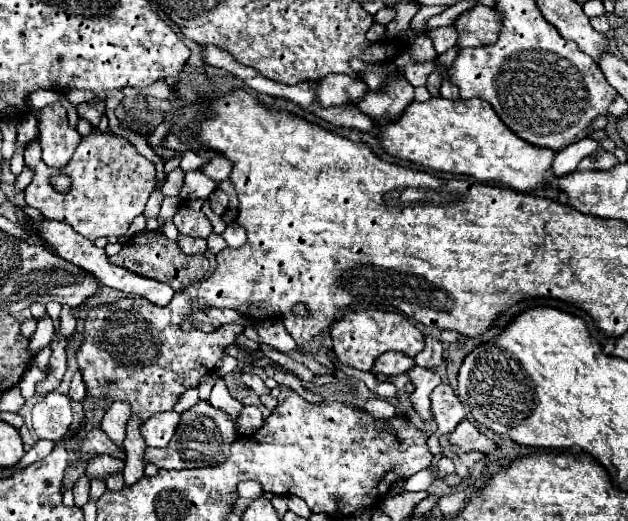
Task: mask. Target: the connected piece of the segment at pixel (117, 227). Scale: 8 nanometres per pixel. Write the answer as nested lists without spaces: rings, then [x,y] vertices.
[[[94,127],[90,135],[82,137],[68,165],[60,169],[60,173],[72,177],[72,191],[66,195],[60,195],[50,187],[50,177],[58,175],[58,171],[42,161],[38,139],[28,143],[24,159],[26,165],[36,171],[32,183],[24,189],[26,203],[48,219],[68,223],[76,233],[90,241],[110,235],[122,237],[128,231],[132,219],[144,211],[144,205],[158,181],[154,163],[138,155],[134,145],[126,137],[116,135],[112,129],[102,133],[98,127]]]

